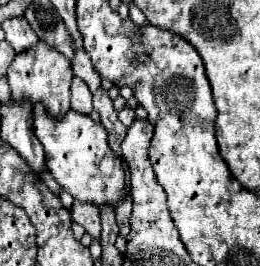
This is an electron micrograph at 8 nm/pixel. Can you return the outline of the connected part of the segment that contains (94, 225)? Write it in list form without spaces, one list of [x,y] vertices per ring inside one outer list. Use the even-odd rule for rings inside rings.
[[[74,200],[72,208],[70,208],[70,214],[72,214],[74,222],[82,224],[92,238],[100,236],[100,230],[102,230],[100,228],[100,212],[98,212],[98,208],[94,208],[94,204]]]

